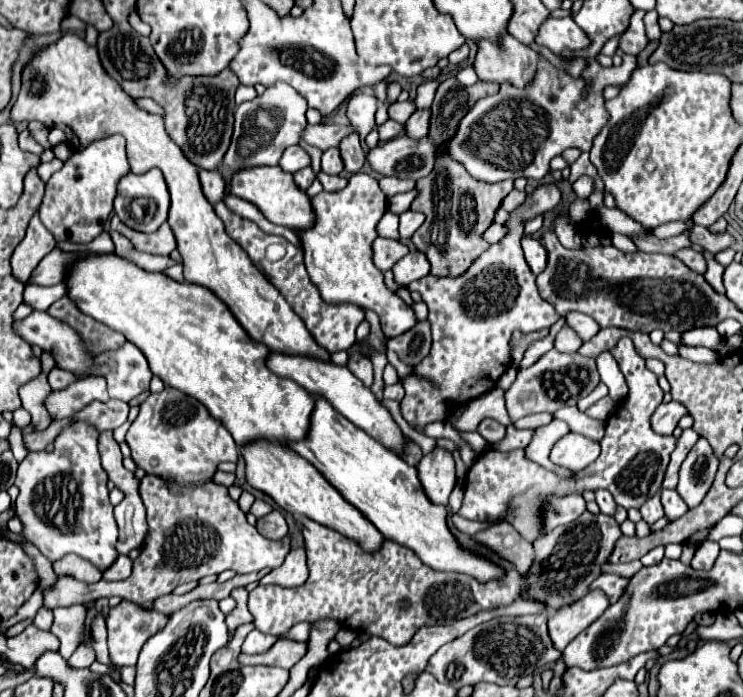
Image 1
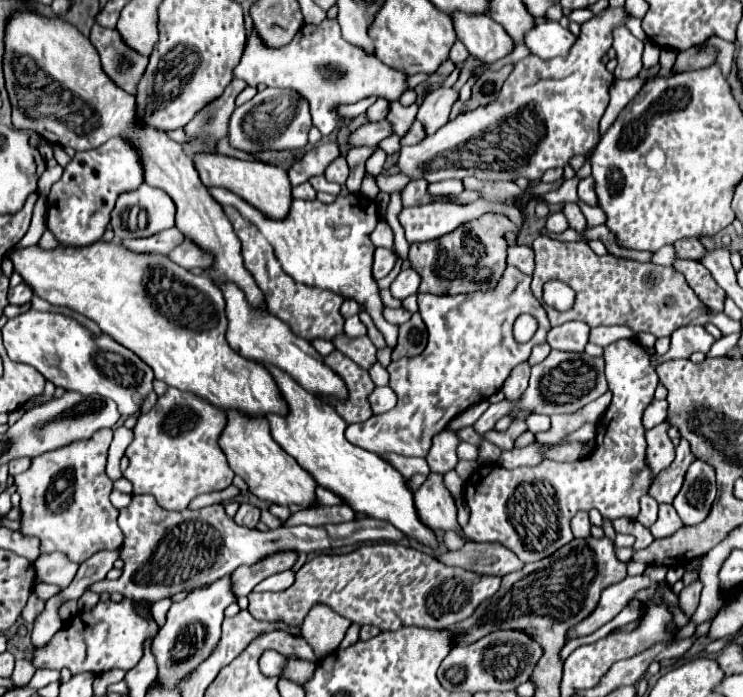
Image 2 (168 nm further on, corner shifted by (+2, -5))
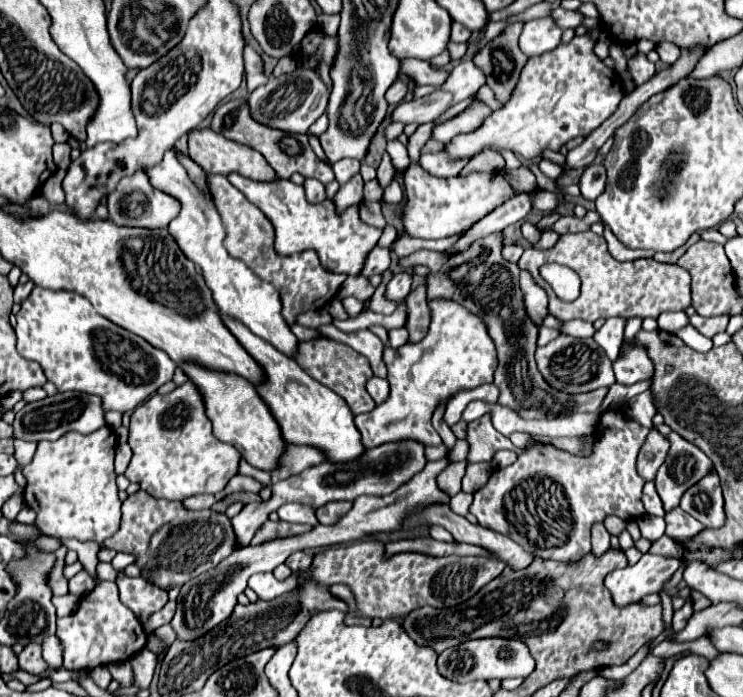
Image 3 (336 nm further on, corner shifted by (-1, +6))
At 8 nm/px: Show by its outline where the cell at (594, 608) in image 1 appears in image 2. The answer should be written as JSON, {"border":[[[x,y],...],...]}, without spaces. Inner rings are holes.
{"border":[[[636,575],[636,577],[626,577],[624,581],[610,585],[602,591],[602,597],[596,605],[596,609],[578,625],[570,627],[566,633],[566,639],[572,641],[576,637],[586,637],[590,633],[594,633],[596,629],[600,629],[604,623],[612,621],[632,599],[634,599],[634,591],[648,587],[650,579],[646,575]]]}

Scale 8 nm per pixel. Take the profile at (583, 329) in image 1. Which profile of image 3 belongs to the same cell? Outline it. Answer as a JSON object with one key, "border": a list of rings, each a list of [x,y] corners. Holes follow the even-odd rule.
{"border":[[[609,318],[593,336],[601,344],[611,362],[615,362],[619,356],[619,348],[623,344],[623,328],[625,328],[623,318]]]}

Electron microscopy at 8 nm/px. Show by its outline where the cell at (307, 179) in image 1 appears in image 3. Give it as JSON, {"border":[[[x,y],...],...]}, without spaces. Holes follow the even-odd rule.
{"border":[[[305,180],[305,192],[307,192],[307,200],[309,202],[323,202],[325,196],[325,186],[319,180]]]}

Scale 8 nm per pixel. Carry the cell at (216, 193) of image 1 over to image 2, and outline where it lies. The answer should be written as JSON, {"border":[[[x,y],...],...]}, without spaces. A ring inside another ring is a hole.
{"border":[[[210,187],[208,193],[222,205],[232,205],[236,207],[244,219],[254,223],[260,233],[272,243],[278,261],[282,263],[284,271],[298,283],[304,283],[308,287],[318,287],[326,291],[334,291],[342,295],[344,299],[354,299],[358,301],[368,315],[374,319],[376,327],[382,331],[388,347],[396,345],[398,339],[398,325],[388,323],[382,315],[384,305],[380,299],[380,289],[378,283],[372,277],[372,253],[374,245],[370,241],[370,233],[374,231],[380,213],[378,205],[360,195],[338,195],[334,203],[322,203],[318,199],[314,201],[304,201],[304,199],[294,199],[292,209],[288,213],[288,219],[284,221],[270,221],[266,219],[258,209],[252,205],[244,203],[238,195],[230,193],[228,189],[222,187]]]}

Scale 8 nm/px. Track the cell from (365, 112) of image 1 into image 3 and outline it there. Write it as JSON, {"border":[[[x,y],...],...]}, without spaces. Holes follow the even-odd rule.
{"border":[[[397,80],[391,88],[389,88],[389,94],[385,94],[385,98],[389,100],[391,106],[397,106],[407,94],[407,82],[405,80]]]}

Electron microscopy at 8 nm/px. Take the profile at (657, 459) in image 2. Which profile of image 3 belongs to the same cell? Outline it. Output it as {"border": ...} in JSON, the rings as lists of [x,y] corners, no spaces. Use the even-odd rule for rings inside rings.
{"border":[[[657,430],[649,432],[647,442],[643,444],[639,458],[637,458],[637,472],[645,480],[655,480],[655,474],[667,456],[667,450],[669,450],[667,446],[669,446],[669,442],[665,440],[663,434],[659,434]]]}

